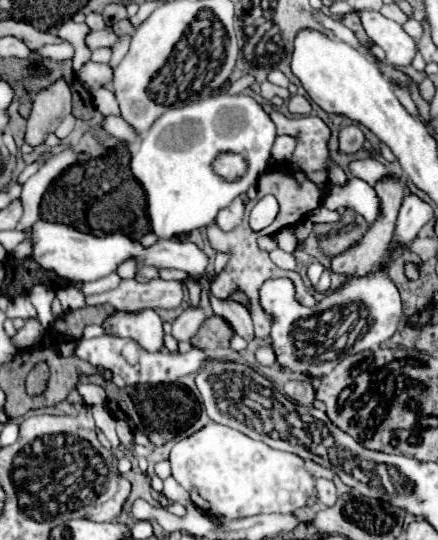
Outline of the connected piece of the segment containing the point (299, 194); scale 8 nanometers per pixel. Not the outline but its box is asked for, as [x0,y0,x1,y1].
[257,170,323,234]

